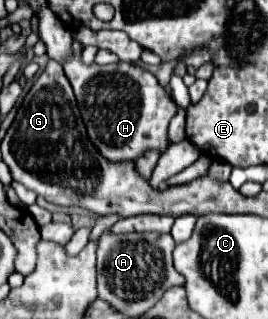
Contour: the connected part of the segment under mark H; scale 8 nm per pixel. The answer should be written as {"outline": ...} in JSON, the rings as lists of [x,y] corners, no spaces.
{"outline":[[[72,52],[72,58],[66,58],[62,66],[74,88],[88,138],[106,160],[138,160],[146,150],[158,150],[160,154],[168,150],[172,144],[168,138],[168,124],[176,114],[176,104],[154,74],[128,62],[106,66],[84,64],[76,52]]]}

